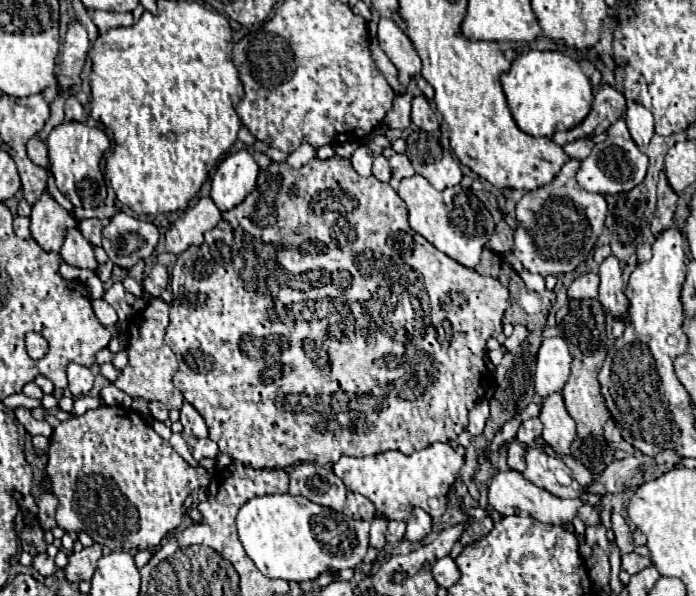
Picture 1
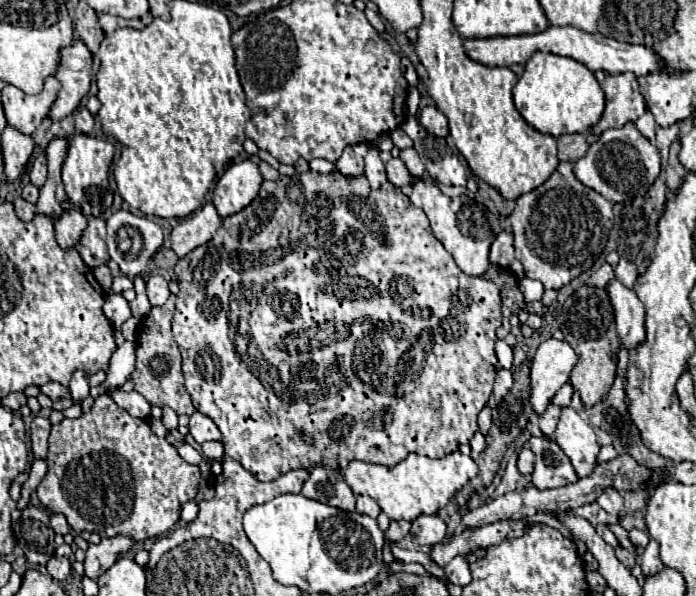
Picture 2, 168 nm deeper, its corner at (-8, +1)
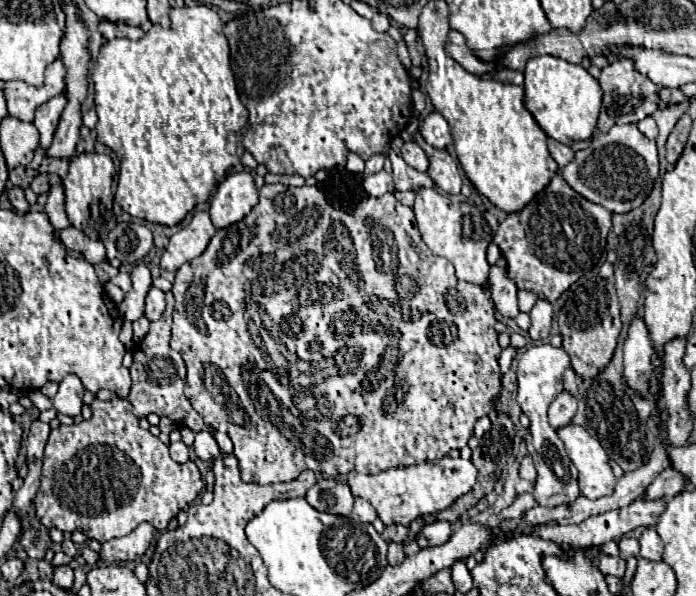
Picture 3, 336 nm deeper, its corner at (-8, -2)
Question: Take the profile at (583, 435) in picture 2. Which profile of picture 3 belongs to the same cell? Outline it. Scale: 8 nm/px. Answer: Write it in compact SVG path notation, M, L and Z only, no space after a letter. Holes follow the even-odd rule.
M568 424L558 430L566 454L578 468L580 494L586 498L602 498L614 492L616 476L608 464L608 454L602 444L582 426Z

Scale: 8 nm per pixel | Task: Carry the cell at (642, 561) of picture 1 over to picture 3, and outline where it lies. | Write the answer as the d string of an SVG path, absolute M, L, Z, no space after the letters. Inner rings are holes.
M602 554L598 558L598 568L602 574L612 574L616 578L622 578L626 572L626 560L622 560L620 556L606 556Z

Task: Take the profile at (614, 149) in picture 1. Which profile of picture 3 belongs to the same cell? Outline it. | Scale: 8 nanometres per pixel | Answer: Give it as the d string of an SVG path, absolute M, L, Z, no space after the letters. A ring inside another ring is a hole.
M636 124L614 126L608 134L598 132L586 150L576 152L574 160L562 168L562 176L590 202L602 204L610 212L630 212L646 200L654 180L658 178L656 142L648 140Z

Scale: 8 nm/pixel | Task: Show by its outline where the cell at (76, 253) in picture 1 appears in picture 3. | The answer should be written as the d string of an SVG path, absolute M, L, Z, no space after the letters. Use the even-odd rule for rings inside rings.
M52 186L50 194L48 194L48 202L46 202L46 214L50 216L50 222L56 230L64 230L70 224L68 214L66 214L66 206L64 206L64 188L62 186Z

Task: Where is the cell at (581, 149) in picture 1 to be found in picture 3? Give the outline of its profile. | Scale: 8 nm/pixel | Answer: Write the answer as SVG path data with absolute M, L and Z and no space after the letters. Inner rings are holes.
M552 138L548 140L548 150L560 168L564 168L566 164L570 164L574 160L574 150L570 146L564 146L564 144L552 140Z

